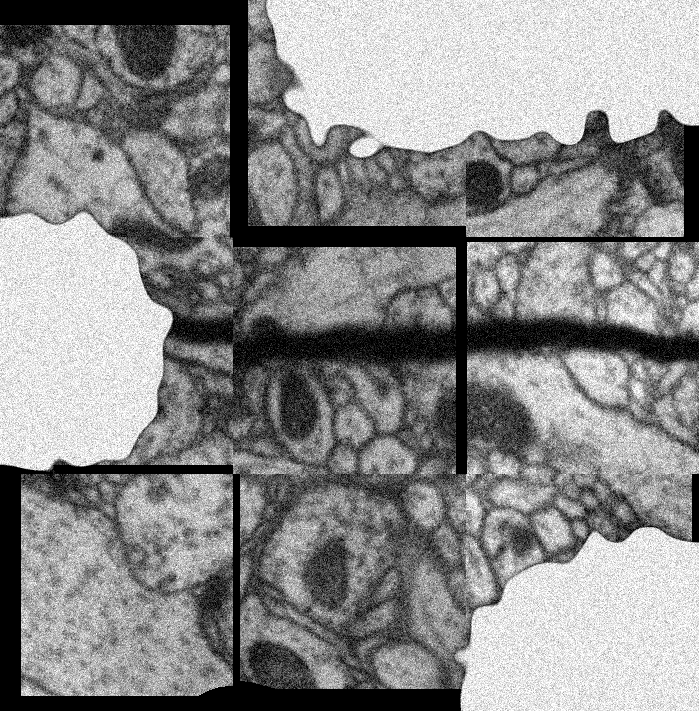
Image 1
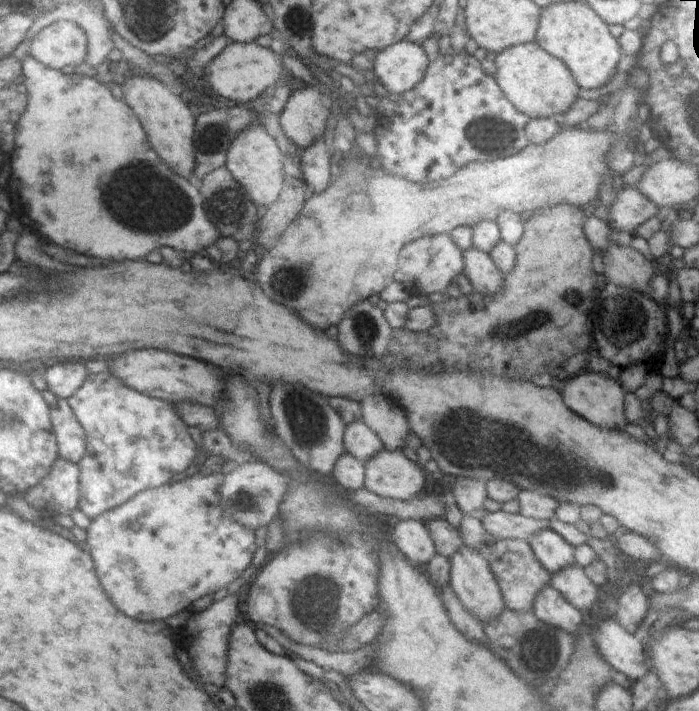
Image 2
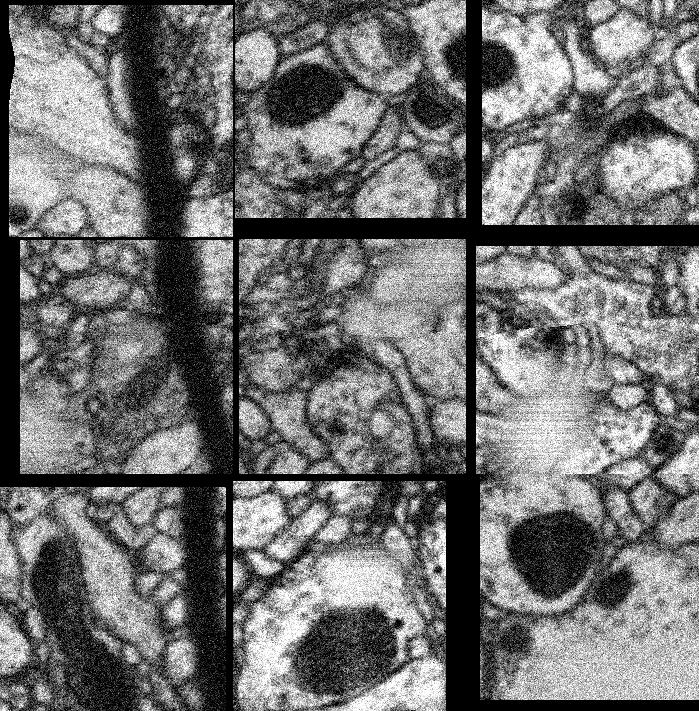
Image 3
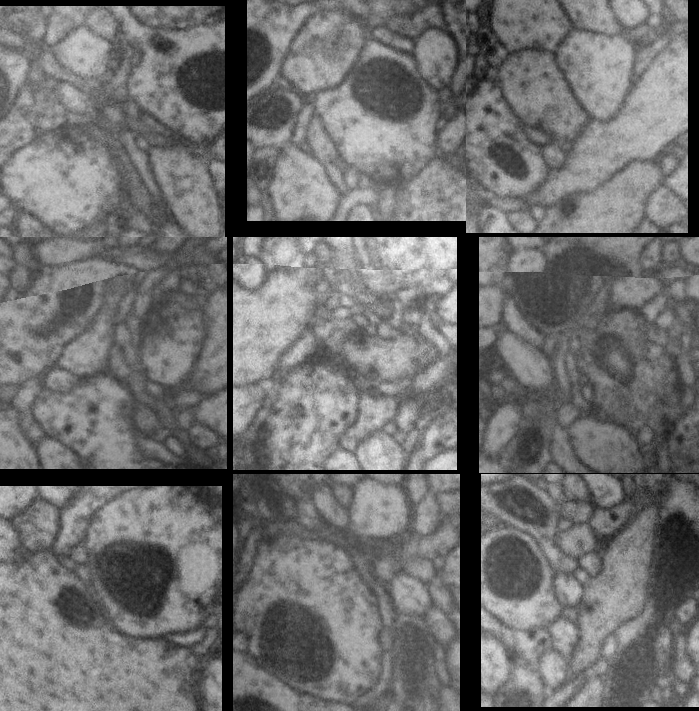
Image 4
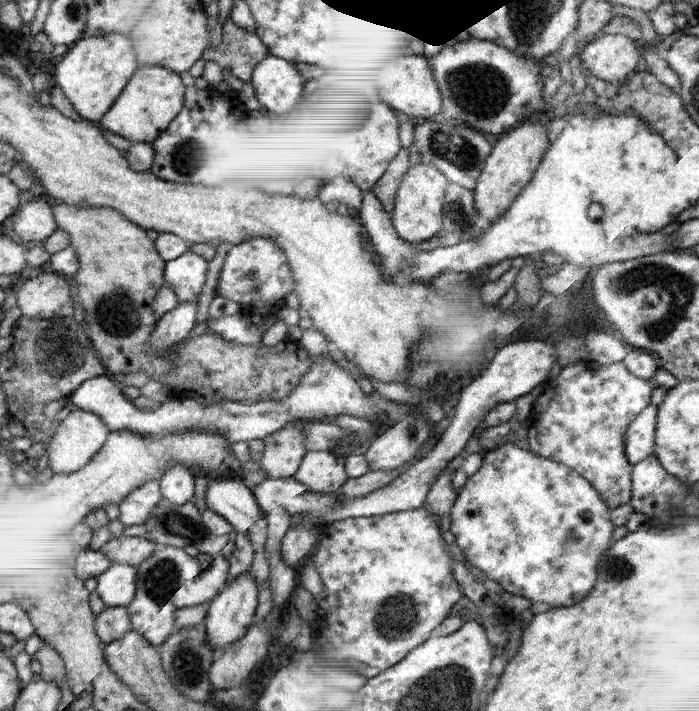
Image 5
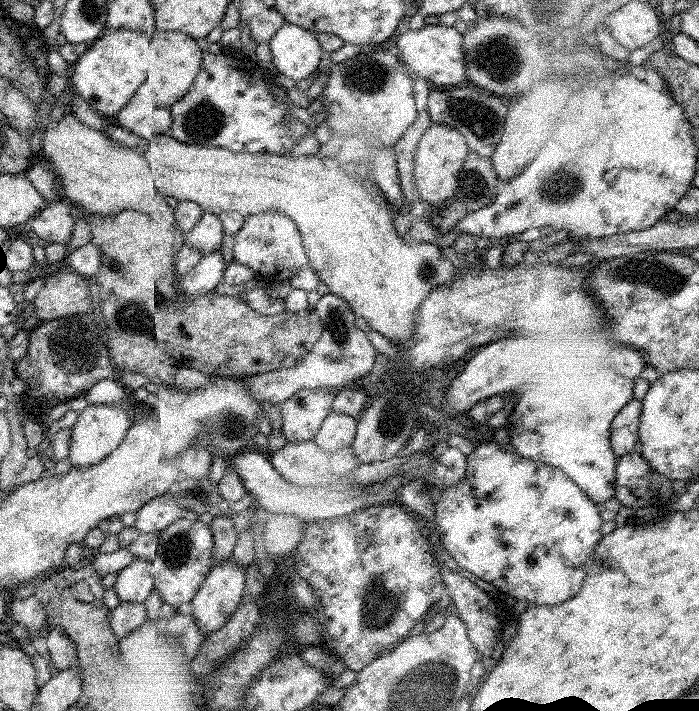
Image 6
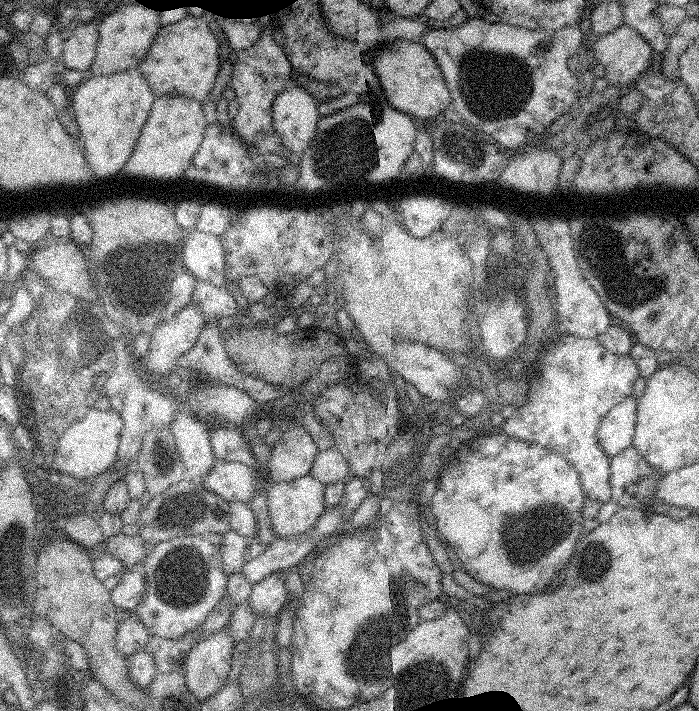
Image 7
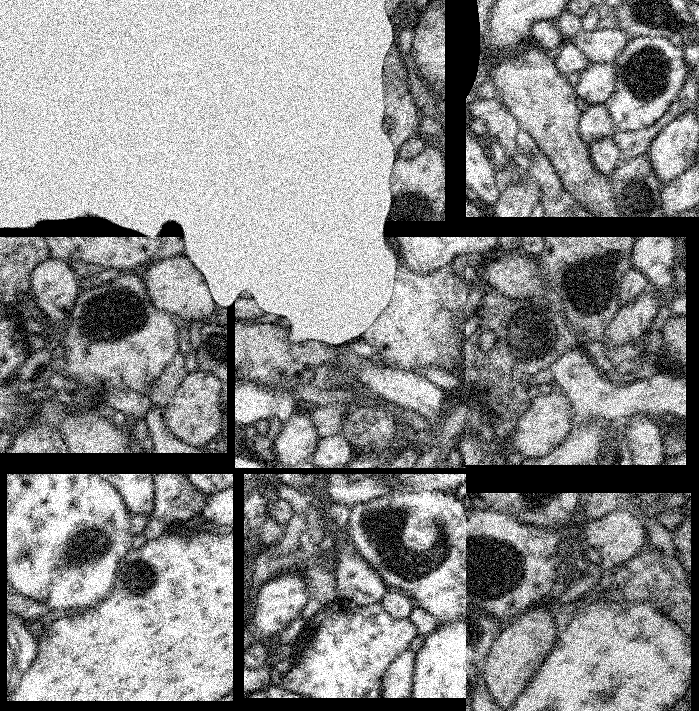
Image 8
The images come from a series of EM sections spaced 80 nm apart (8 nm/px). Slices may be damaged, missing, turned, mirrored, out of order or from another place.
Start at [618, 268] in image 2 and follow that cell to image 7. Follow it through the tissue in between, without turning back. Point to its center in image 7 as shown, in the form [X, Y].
[63, 266]

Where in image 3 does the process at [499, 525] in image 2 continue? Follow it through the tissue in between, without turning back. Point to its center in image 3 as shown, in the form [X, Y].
[163, 555]

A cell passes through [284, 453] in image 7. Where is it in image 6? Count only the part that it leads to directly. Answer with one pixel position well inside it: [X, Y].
[302, 417]

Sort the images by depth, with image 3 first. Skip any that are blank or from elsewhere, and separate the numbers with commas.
3, 4, 7, 8, 5, 6, 1, 2

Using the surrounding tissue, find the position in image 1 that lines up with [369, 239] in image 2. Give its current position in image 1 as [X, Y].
[355, 291]

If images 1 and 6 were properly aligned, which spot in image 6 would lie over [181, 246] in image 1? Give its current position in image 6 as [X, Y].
[526, 210]

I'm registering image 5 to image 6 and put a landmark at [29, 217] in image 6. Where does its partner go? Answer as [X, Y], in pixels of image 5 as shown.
[12, 215]

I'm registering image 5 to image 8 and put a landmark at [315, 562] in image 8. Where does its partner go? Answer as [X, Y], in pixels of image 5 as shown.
[555, 323]

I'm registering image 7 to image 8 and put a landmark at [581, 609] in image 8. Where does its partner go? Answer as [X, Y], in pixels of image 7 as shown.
[587, 132]

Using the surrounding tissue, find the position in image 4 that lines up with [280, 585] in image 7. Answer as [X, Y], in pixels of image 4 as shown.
[393, 577]

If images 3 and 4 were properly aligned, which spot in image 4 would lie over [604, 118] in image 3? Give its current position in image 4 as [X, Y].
[96, 133]

